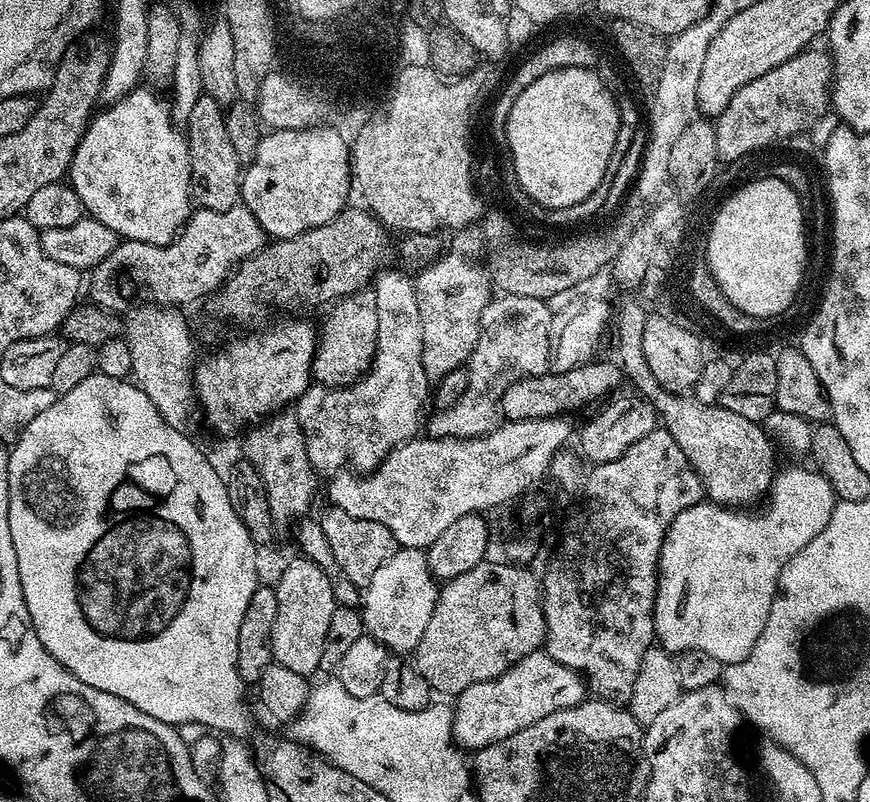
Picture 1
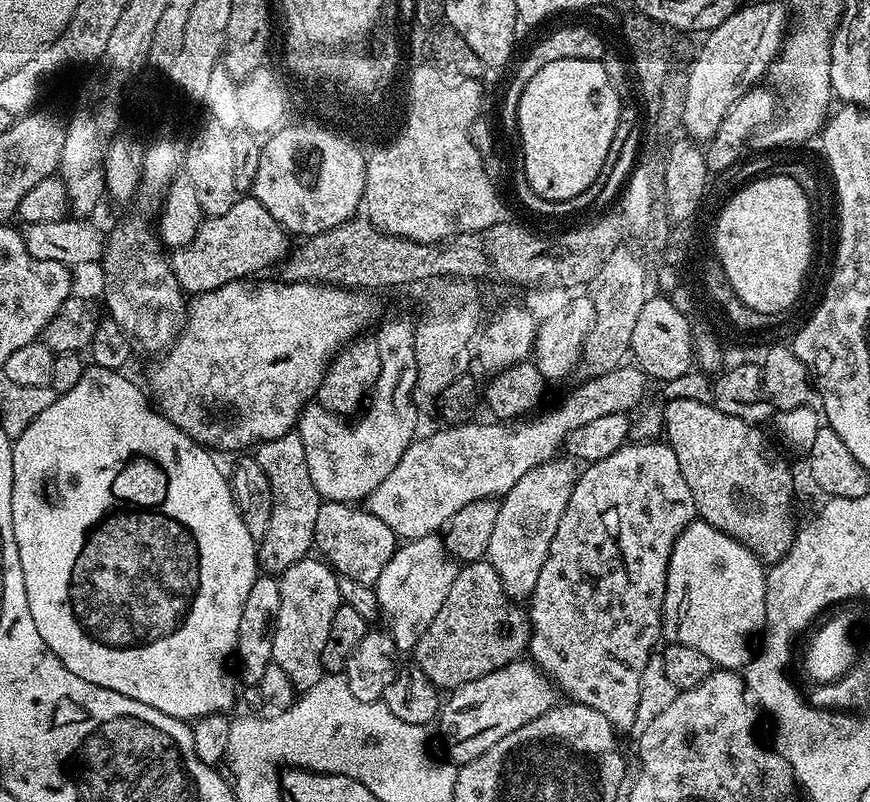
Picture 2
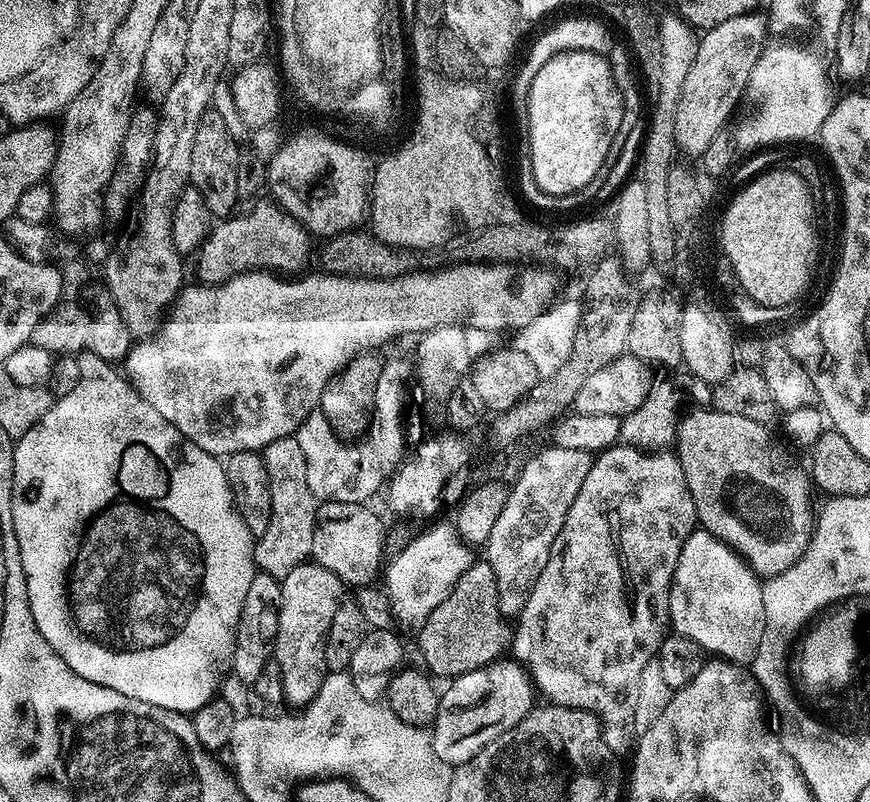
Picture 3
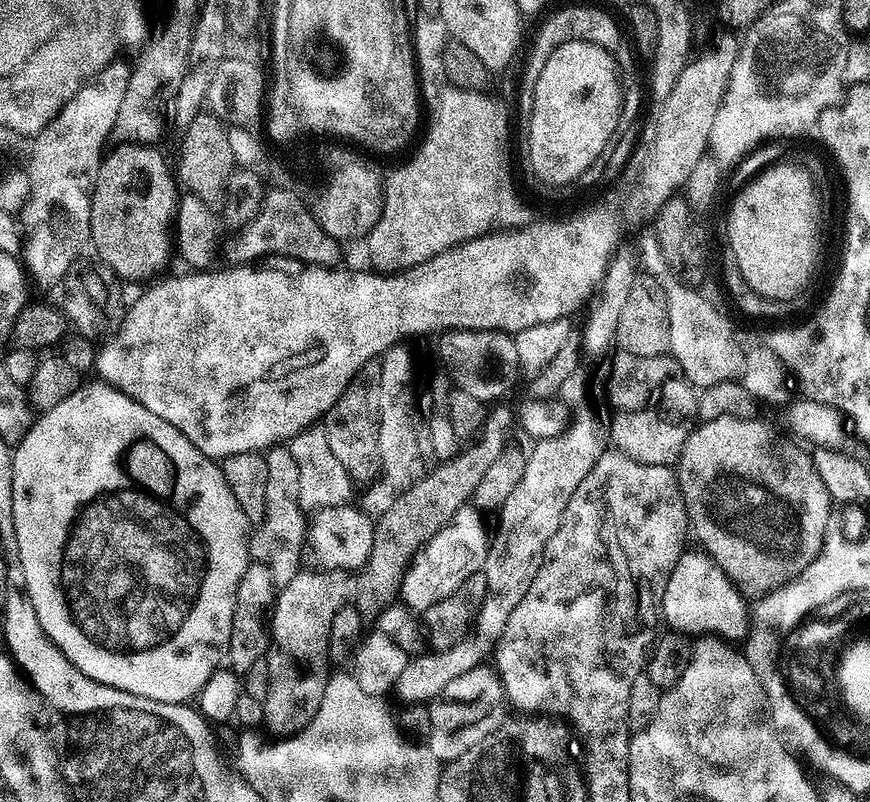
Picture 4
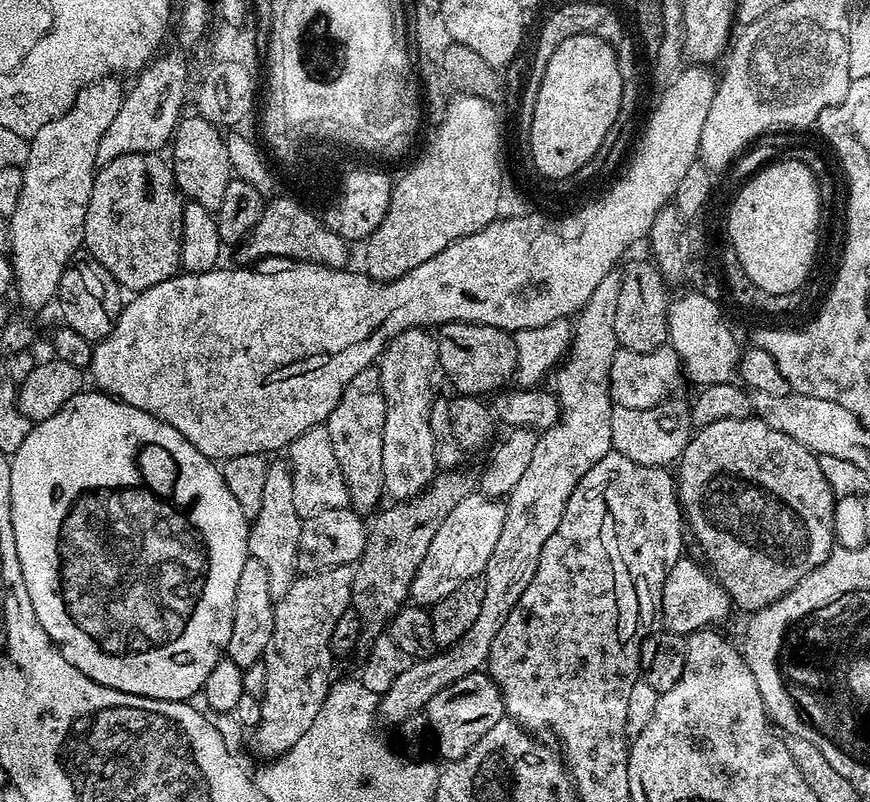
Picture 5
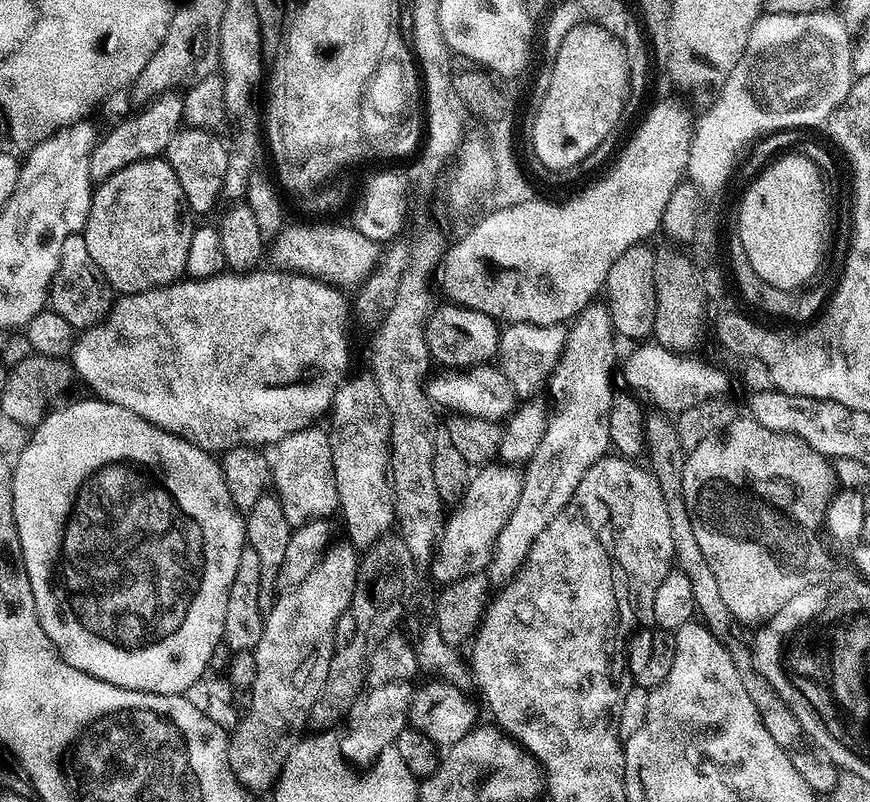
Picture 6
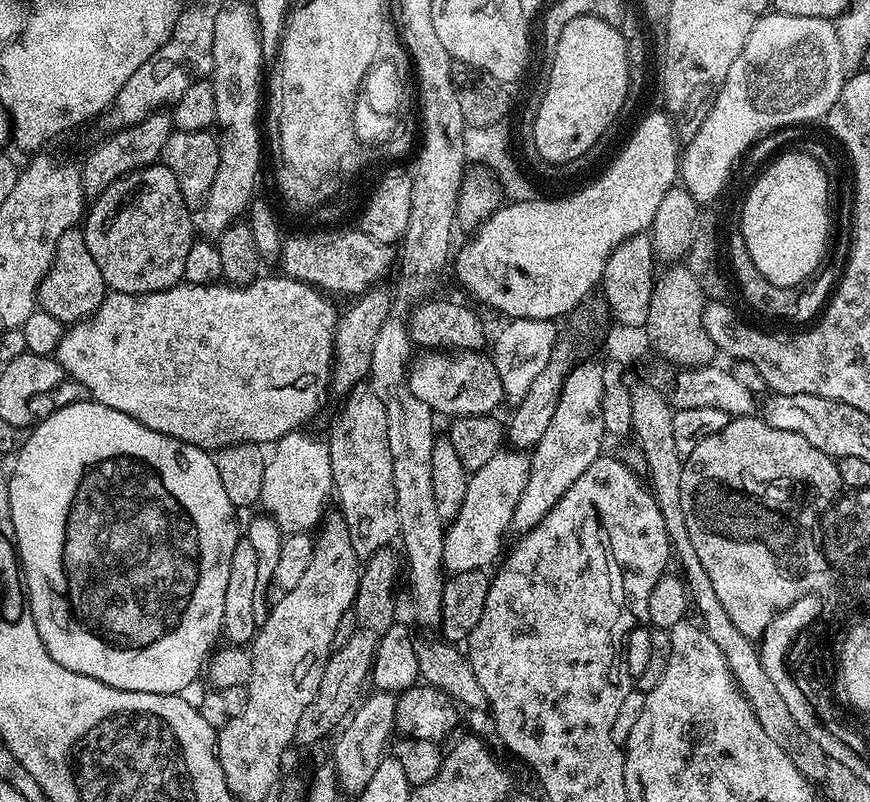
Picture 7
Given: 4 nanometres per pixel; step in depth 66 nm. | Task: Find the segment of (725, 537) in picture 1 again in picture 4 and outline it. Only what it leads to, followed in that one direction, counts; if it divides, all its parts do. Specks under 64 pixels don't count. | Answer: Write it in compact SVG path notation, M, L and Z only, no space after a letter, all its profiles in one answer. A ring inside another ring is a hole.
M703 550L695 551L684 551L678 558L678 562L666 582L662 607L664 607L664 616L668 619L667 627L685 634L693 634L692 632L711 634L713 637L729 642L737 642L736 640L742 639L743 636L745 639L750 632L750 608L749 605L744 605L746 603L745 597L733 583L731 577L716 564L707 552Z

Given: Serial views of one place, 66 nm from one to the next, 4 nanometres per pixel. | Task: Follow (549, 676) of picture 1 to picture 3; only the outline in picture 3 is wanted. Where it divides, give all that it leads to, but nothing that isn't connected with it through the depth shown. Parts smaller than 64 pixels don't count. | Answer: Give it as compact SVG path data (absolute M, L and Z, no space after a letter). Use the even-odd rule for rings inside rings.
M501 658L483 664L478 670L455 677L448 689L440 692L436 720L430 725L432 749L442 762L453 766L470 762L482 746L494 742L498 734L518 726L534 707L534 685L515 659Z

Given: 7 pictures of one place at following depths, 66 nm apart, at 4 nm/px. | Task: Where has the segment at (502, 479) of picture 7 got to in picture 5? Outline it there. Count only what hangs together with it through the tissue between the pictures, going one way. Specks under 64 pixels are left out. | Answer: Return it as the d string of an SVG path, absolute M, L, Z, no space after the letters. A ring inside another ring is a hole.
M479 494L462 498L434 534L430 548L414 574L411 599L420 606L437 604L446 598L446 594L458 590L466 578L481 575L490 562L490 554L494 554L494 546L498 543L498 534L502 534L505 518L506 507L499 499Z

